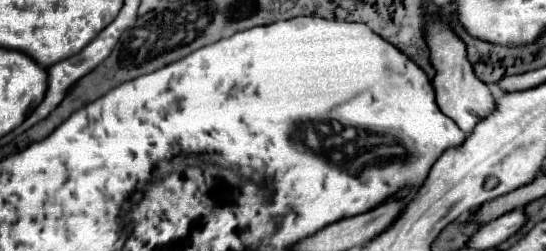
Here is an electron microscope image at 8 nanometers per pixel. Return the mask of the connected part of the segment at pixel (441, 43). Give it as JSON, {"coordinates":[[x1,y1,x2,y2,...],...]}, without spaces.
{"coordinates":[[439,21,429,23,425,33,427,33,429,49,431,49,431,63,437,69,437,75,433,79,437,105,449,119,453,119,457,123,457,127,465,135,471,135,471,131,479,123,479,119,485,119,495,111,495,97,493,97,489,85,485,85,473,73,469,61,465,59,465,45,453,35,453,31,447,25,443,25]]}

